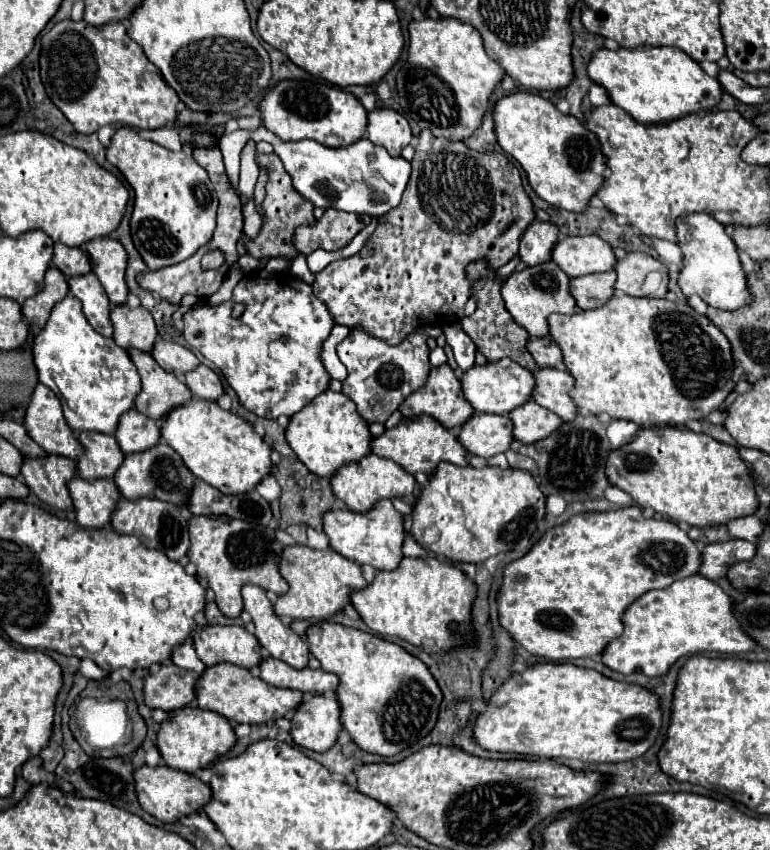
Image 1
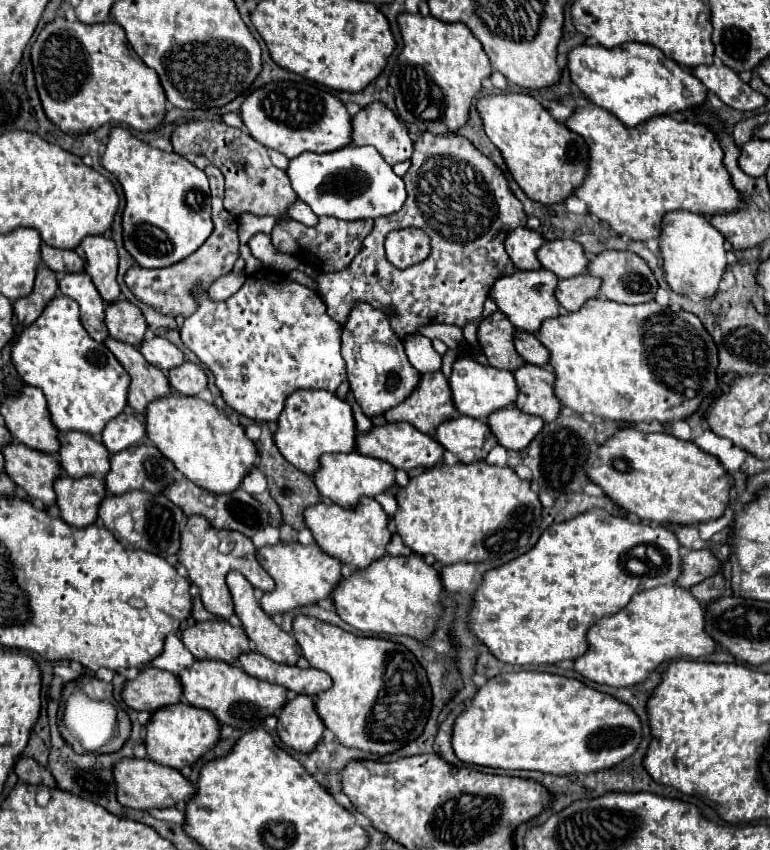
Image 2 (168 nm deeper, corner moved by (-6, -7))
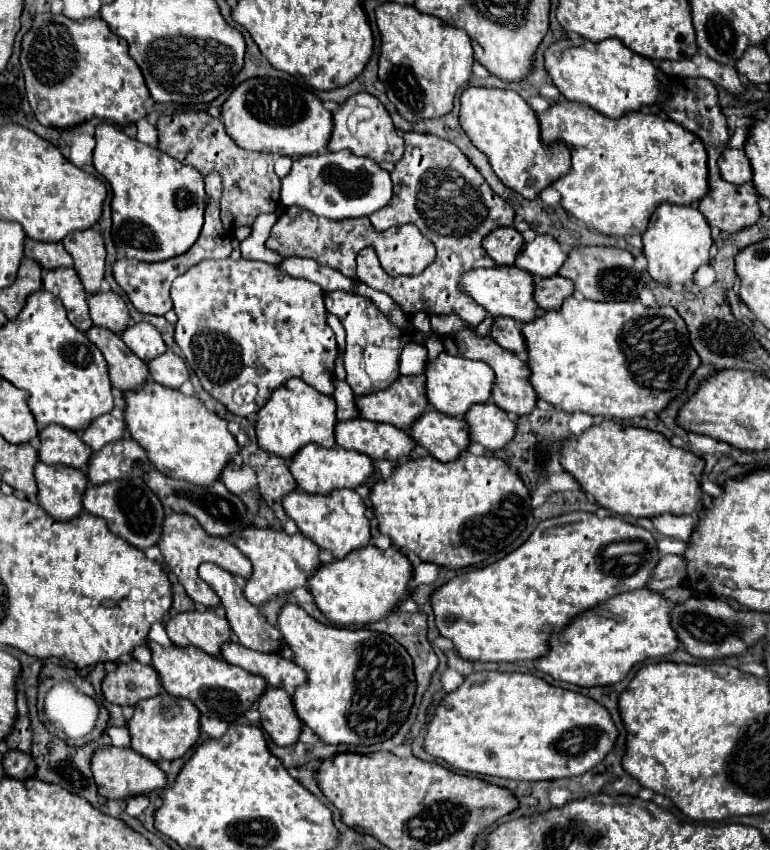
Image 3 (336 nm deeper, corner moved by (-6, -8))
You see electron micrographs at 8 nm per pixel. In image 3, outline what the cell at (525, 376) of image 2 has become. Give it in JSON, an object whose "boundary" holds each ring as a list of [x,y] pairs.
{"boundary":[[[460,331],[454,335],[456,339],[456,347],[458,347],[458,355],[464,357],[464,359],[476,359],[476,361],[484,361],[488,363],[494,373],[496,373],[496,383],[494,383],[494,389],[492,389],[492,401],[504,409],[506,413],[512,413],[512,415],[528,415],[528,411],[536,409],[536,401],[538,401],[538,395],[536,391],[532,389],[532,383],[530,383],[530,367],[528,363],[514,355],[512,351],[506,351],[502,349],[492,337],[478,337],[474,335],[472,331]]]}

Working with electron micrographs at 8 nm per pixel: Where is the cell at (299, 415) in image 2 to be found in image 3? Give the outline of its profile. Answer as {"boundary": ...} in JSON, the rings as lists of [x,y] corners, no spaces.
{"boundary":[[[290,379],[282,387],[278,387],[270,401],[258,411],[256,421],[256,437],[258,445],[282,459],[290,461],[302,447],[308,443],[318,443],[322,447],[336,447],[336,401],[334,397],[320,395],[316,389],[308,387],[302,379]]]}

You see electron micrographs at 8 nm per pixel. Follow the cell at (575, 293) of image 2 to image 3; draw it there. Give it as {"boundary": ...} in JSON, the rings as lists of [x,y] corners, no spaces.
{"boundary":[[[560,275],[556,277],[548,277],[548,279],[536,279],[536,291],[534,291],[534,299],[536,303],[550,311],[550,309],[560,309],[564,299],[574,295],[574,287],[570,279],[564,279]]]}

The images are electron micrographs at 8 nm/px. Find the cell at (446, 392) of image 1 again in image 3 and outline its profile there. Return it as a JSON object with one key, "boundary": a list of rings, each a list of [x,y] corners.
{"boundary":[[[398,377],[384,391],[356,397],[356,405],[362,419],[410,429],[430,405],[426,399],[426,377]]]}

